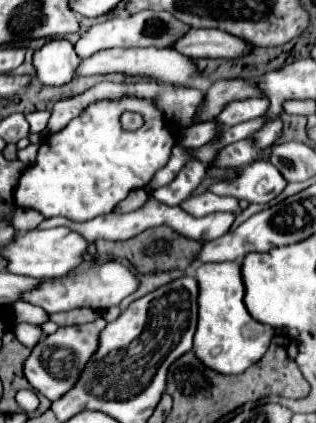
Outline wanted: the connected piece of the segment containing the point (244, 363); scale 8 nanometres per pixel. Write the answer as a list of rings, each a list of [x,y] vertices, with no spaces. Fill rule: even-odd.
[[[238,262],[200,264],[196,270],[200,284],[198,296],[198,330],[194,334],[196,358],[220,374],[240,374],[256,364],[268,350],[274,338],[274,328],[254,320],[244,306],[244,284]]]

